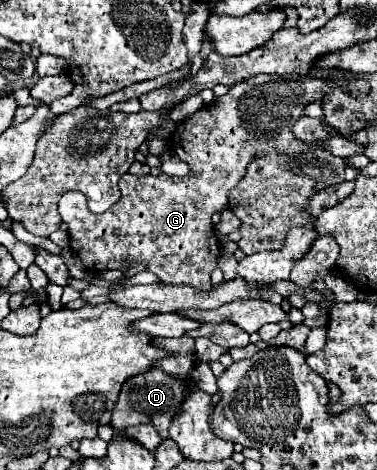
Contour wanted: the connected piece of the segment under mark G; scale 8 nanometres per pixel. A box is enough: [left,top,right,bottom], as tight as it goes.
[59,75,323,289]

